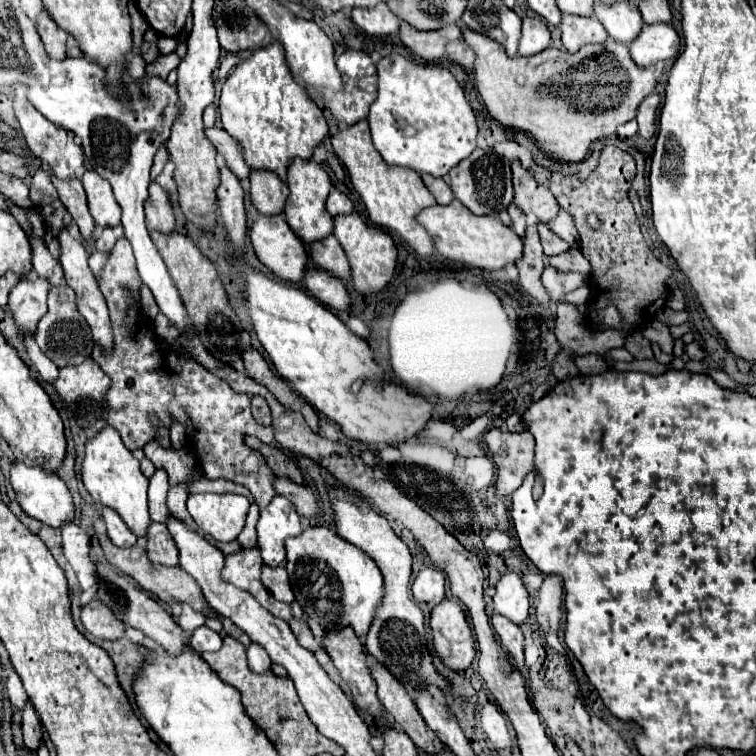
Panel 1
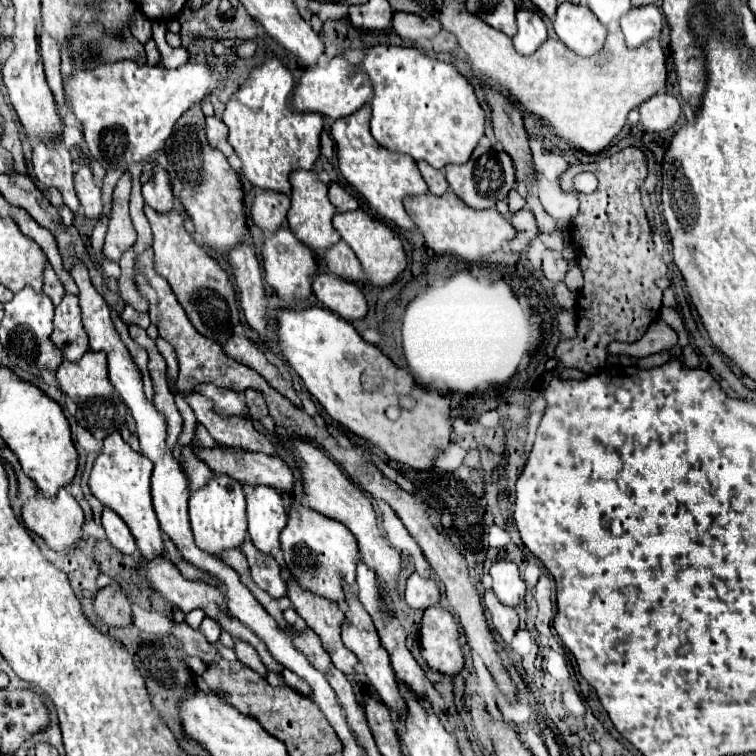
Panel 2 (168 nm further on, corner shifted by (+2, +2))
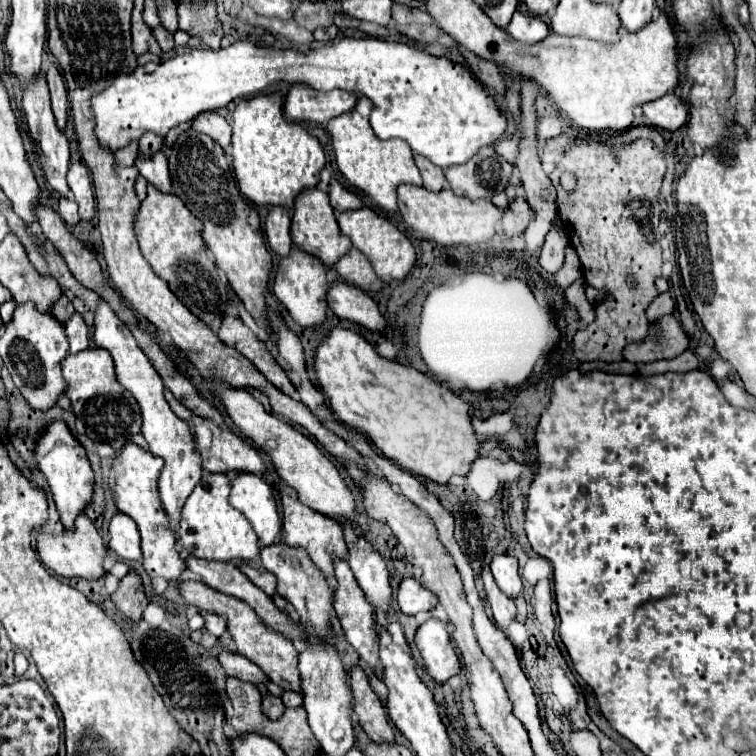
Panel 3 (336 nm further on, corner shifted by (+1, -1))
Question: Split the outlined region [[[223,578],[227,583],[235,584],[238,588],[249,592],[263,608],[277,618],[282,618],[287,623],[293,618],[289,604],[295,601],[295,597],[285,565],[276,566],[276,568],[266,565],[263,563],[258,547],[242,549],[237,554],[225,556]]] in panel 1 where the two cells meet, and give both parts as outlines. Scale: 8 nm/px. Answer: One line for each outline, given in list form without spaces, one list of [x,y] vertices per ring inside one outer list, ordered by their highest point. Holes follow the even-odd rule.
[[[258,547],[242,549],[237,554],[225,556],[223,578],[227,583],[235,584],[238,588],[249,592],[270,614],[289,623],[293,618],[290,606],[276,600],[262,585],[262,566],[263,560]]]
[[[263,563],[261,569],[261,582],[266,590],[279,602],[291,604],[295,601],[294,592],[290,587],[290,580],[285,565],[271,566]]]

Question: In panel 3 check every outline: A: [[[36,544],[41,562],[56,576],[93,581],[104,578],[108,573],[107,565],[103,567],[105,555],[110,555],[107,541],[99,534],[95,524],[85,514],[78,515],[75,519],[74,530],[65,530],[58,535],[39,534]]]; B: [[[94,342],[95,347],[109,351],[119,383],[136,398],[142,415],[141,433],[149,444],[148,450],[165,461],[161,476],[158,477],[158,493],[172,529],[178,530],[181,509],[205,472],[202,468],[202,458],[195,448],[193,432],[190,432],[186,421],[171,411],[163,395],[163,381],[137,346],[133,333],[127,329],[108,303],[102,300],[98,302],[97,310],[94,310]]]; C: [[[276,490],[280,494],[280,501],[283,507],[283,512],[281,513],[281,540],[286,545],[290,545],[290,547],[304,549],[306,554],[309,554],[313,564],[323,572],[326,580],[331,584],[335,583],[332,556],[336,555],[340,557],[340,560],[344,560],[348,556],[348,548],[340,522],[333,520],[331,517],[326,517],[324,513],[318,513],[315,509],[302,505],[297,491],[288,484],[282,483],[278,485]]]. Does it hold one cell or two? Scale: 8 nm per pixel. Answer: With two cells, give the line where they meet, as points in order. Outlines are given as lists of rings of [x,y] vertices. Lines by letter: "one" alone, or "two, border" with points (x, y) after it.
A: one
B: one
C: one

